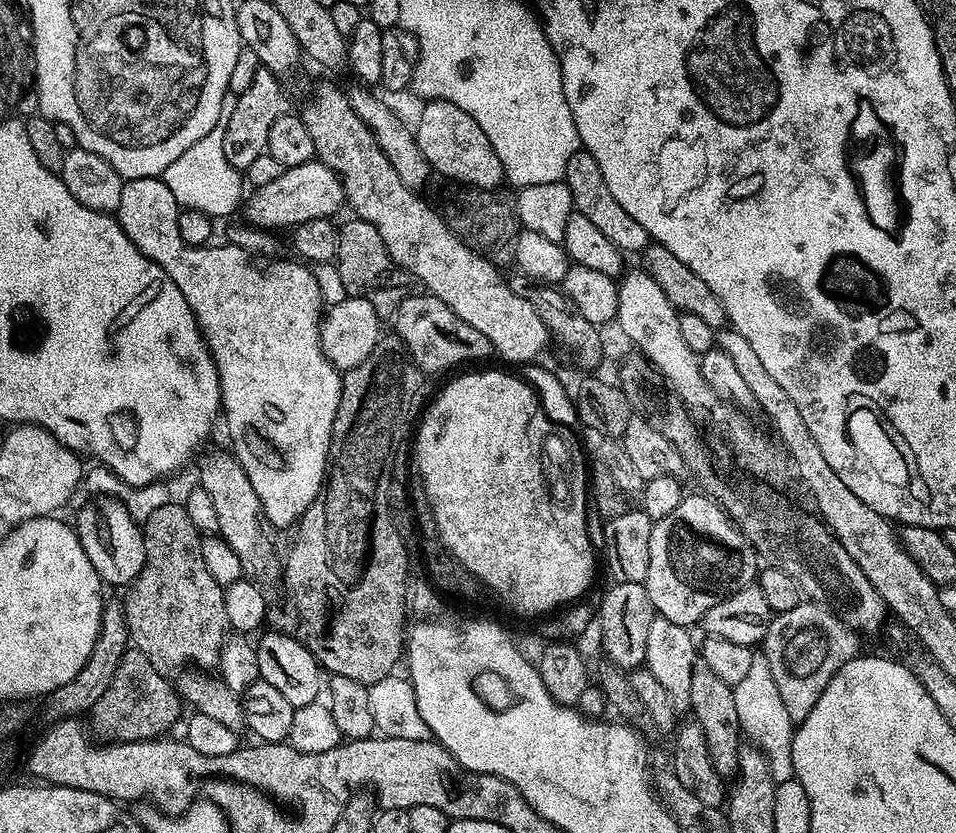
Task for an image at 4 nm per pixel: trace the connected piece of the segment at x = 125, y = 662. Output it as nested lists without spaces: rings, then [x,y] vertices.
[[[134,646],[129,647],[127,654],[118,662],[118,670],[114,670],[110,686],[106,686],[102,698],[94,702],[90,713],[91,731],[104,742],[152,742],[155,736],[174,727],[180,716],[182,701],[175,683],[163,675],[167,676],[150,662],[150,658],[146,658],[146,654]]]

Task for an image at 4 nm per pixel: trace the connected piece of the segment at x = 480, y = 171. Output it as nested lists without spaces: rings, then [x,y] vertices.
[[[429,100],[423,105],[420,117],[414,123],[418,150],[426,154],[426,162],[432,167],[437,177],[445,176],[448,180],[457,180],[457,185],[469,188],[499,189],[505,183],[502,162],[498,162],[498,154],[494,154],[494,146],[490,146],[490,138],[466,114],[466,110],[458,110],[454,102],[445,100]]]

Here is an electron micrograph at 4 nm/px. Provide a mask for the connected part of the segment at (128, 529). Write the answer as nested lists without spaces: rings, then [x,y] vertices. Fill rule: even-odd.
[[[100,500],[93,508],[84,508],[77,514],[74,527],[86,558],[90,558],[90,566],[94,566],[101,581],[105,585],[128,586],[138,578],[146,562],[146,546],[141,525],[132,517],[135,515],[121,501],[120,504],[116,500]]]

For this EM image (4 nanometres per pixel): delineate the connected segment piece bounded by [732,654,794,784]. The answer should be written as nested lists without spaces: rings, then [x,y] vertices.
[[[762,654],[753,655],[750,670],[732,689],[734,703],[738,709],[738,722],[743,735],[748,736],[753,745],[763,752],[768,759],[772,771],[772,779],[777,784],[793,779],[792,770],[792,734],[794,721],[786,714],[786,706],[778,694],[778,686],[774,683],[774,674],[770,671],[770,662]]]

